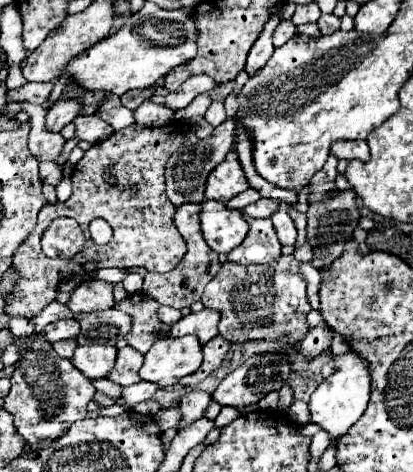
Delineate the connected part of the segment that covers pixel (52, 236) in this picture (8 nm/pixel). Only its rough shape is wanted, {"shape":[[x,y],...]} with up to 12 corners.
{"shape":[[55,218],[41,236],[49,258],[73,258],[85,236],[75,220]]}

